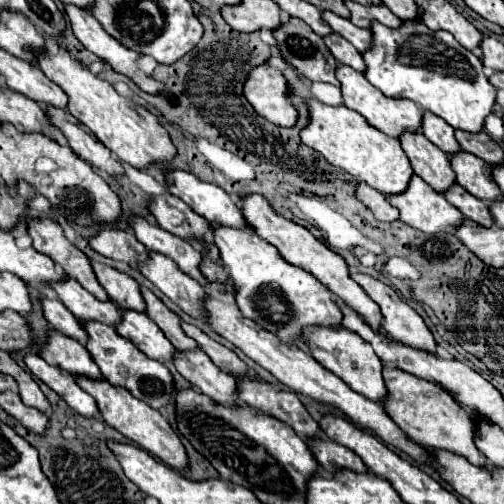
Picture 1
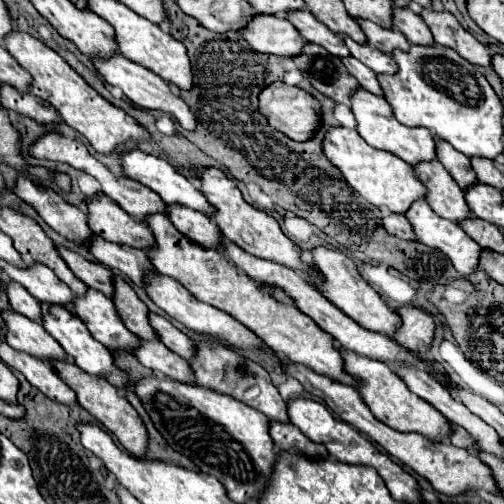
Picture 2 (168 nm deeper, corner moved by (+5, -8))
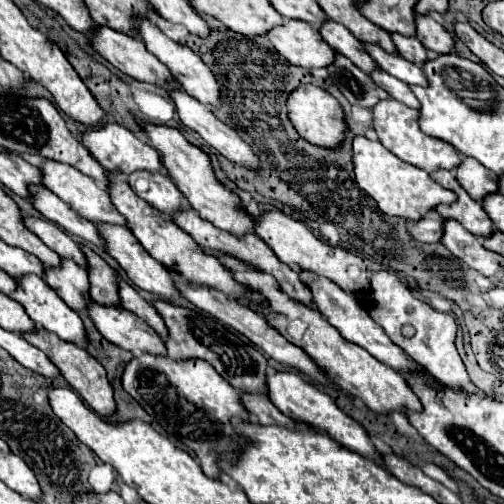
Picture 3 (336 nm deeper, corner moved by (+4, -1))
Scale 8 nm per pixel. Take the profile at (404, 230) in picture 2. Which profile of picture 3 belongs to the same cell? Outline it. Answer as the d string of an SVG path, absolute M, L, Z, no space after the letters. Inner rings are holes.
M424 217L422 221L408 221L408 231L410 235L420 241L420 243L438 243L444 233L444 221L436 221L432 217Z

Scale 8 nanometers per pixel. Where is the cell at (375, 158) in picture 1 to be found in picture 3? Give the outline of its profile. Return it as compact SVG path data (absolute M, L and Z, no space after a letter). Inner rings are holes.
M358 135L352 143L352 151L354 151L356 181L360 189L364 189L370 197L374 197L380 211L386 215L402 217L408 221L420 221L436 205L452 204L457 199L455 193L450 193L448 189L444 191L424 169L418 169L414 165L400 161L396 155L386 151L384 145L378 141L370 141Z

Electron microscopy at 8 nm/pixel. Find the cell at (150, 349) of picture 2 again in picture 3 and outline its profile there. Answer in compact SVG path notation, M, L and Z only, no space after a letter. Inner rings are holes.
M88 301L88 317L96 325L96 329L106 337L110 343L120 345L122 349L130 351L132 355L138 353L158 353L164 355L162 337L146 325L138 315L116 307L116 305L98 305Z

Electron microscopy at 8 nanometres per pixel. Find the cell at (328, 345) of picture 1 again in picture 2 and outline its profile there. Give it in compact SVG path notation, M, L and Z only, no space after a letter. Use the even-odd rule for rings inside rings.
M149 216L147 224L151 226L157 240L157 248L147 252L157 272L181 282L197 300L229 312L241 324L253 328L253 332L257 332L257 336L261 336L261 340L265 340L269 348L281 352L287 360L303 364L331 380L339 380L341 384L357 388L359 382L349 372L345 372L345 360L335 346L335 338L321 330L313 318L305 316L297 308L285 308L283 304L277 304L267 292L261 292L247 274L239 272L237 266L229 264L229 260L219 252L193 244L193 240L181 234L167 216Z

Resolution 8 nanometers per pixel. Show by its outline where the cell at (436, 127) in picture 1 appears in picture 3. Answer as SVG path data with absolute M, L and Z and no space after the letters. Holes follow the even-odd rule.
M464 157L462 161L462 169L454 171L458 183L462 185L462 189L474 199L474 201L482 201L486 195L490 193L498 193L498 177L492 177L490 169L478 165L478 161L470 161L470 157Z

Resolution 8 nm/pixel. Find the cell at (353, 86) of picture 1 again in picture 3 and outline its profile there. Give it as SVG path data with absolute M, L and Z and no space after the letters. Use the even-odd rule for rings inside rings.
M388 99L388 101L380 101L374 109L374 131L378 135L378 139L382 141L382 145L392 151L398 159L414 165L414 167L420 167L428 173L434 173L438 169L446 169L446 171L452 171L456 169L460 163L462 163L462 155L446 145L444 141L434 141L434 137L426 137L426 133L422 133L420 125L418 125L418 117L420 117L420 111L416 109L410 109L406 105L402 105L400 101L394 101L394 99Z

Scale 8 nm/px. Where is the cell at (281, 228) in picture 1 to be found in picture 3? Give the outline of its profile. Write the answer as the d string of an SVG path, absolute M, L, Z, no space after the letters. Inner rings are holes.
M142 123L142 129L148 133L152 147L160 153L162 165L166 167L170 179L180 189L180 193L186 197L190 207L194 211L198 211L198 215L202 219L214 223L220 229L234 231L234 233L246 233L248 229L252 229L252 223L254 223L252 215L248 215L242 209L242 201L238 195L226 191L226 187L222 183L218 183L218 179L214 177L210 159L202 149L190 145L178 129L172 129L166 125L154 125L154 123Z

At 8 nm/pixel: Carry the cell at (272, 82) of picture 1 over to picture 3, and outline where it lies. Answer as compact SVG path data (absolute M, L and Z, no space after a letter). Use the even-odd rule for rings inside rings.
M300 85L294 93L290 93L288 113L290 113L290 121L292 121L294 129L308 143L314 143L324 149L338 149L346 139L348 125L344 121L344 109L330 93L326 93L324 89L320 89L316 85Z

